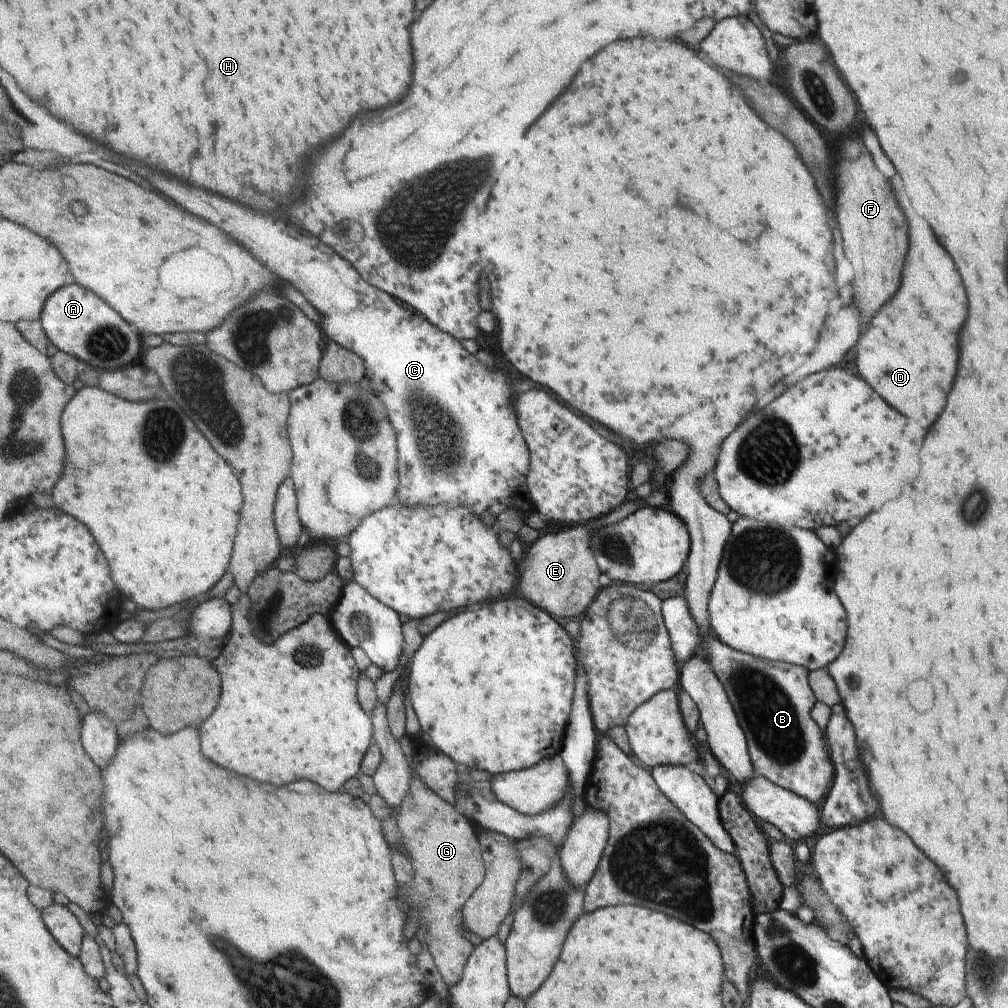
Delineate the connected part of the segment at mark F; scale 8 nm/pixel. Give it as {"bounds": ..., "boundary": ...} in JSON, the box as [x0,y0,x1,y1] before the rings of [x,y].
{"bounds":[832,138,908,332],"boundary":[[[845,138],[832,145],[841,156],[834,163],[834,212],[843,236],[843,254],[853,271],[853,302],[859,312],[860,332],[875,310],[897,290],[908,249],[908,224],[889,183],[877,172],[863,143]]]}

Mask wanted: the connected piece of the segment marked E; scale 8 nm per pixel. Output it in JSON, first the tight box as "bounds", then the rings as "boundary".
{"bounds":[518,490,669,618],"boundary":[[[654,490],[645,501],[631,498],[627,504],[622,504],[608,515],[575,525],[562,532],[555,532],[555,534],[551,532],[551,534],[537,538],[527,551],[527,557],[518,562],[521,577],[518,587],[519,594],[525,596],[539,608],[552,613],[553,616],[581,618],[597,593],[603,588],[599,583],[599,576],[602,572],[594,552],[590,548],[592,534],[597,529],[621,523],[643,506],[665,508],[665,506],[669,506],[668,494]]]}

